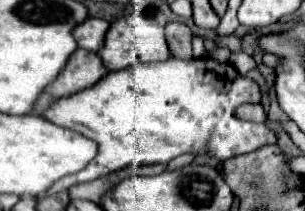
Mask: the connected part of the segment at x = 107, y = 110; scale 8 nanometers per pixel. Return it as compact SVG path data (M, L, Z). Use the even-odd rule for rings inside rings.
M171 58L109 72L97 86L91 86L91 90L81 90L81 94L73 94L73 98L51 102L43 112L47 120L97 142L97 158L93 158L85 170L55 182L49 194L63 192L79 182L97 180L131 164L167 164L185 152L209 154L225 162L231 156L275 144L275 134L265 124L243 122L233 116L239 104L259 104L259 98L259 86L253 80L235 72L231 64L221 64L211 58L187 62ZM215 70L233 72L231 78L227 78Z

